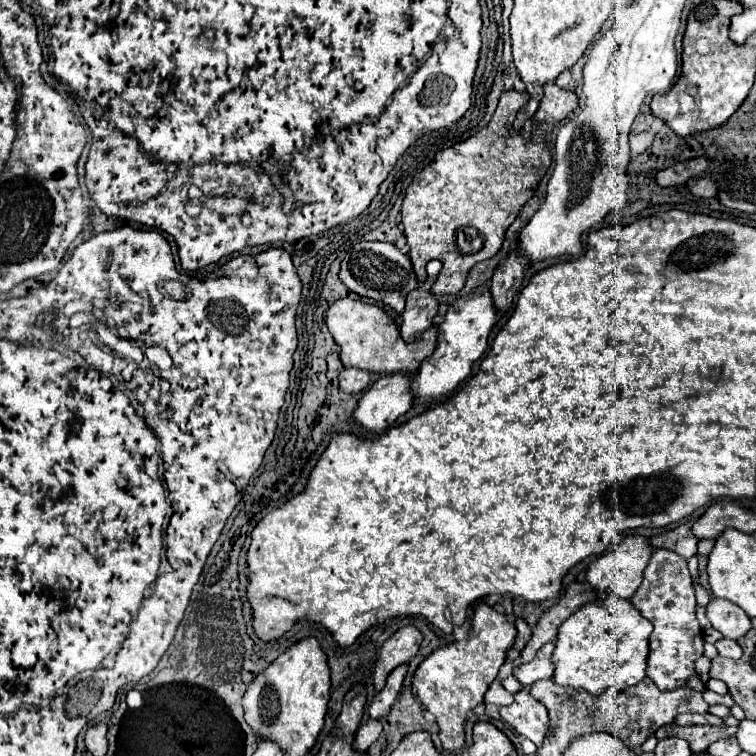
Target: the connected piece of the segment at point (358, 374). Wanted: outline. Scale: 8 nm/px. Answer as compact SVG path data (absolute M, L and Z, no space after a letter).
M344 368L340 372L340 388L348 394L358 394L358 392L364 392L368 386L370 386L372 378L366 370L360 370L360 368Z

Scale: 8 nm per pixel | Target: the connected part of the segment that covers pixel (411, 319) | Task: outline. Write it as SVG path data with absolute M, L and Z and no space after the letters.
M430 260L426 266L428 280L406 296L406 310L402 314L404 322L400 332L402 332L402 338L408 342L416 342L418 336L434 324L434 316L438 314L438 300L434 298L430 288L436 282L440 268L442 264L438 260Z

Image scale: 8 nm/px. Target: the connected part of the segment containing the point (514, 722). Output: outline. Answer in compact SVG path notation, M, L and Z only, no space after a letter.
M526 690L514 694L514 702L510 706L500 708L500 716L518 734L532 740L536 746L542 746L544 738L552 730L546 708L538 700L534 700Z

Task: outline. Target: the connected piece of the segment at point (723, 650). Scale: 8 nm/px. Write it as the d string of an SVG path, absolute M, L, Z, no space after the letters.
M720 638L716 642L716 648L718 648L720 656L728 656L728 658L740 658L742 656L740 644L736 640L730 640L730 638Z

